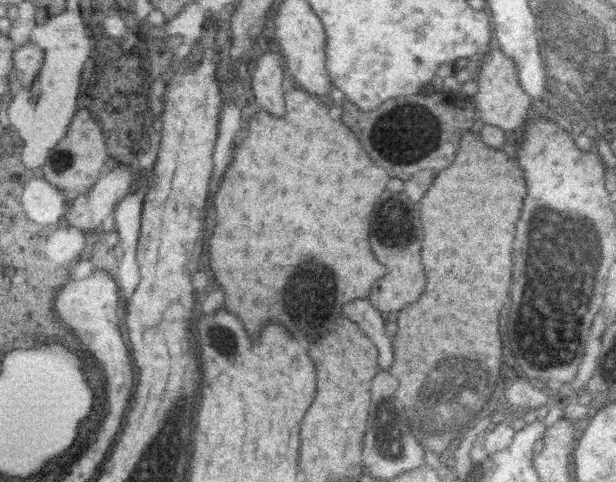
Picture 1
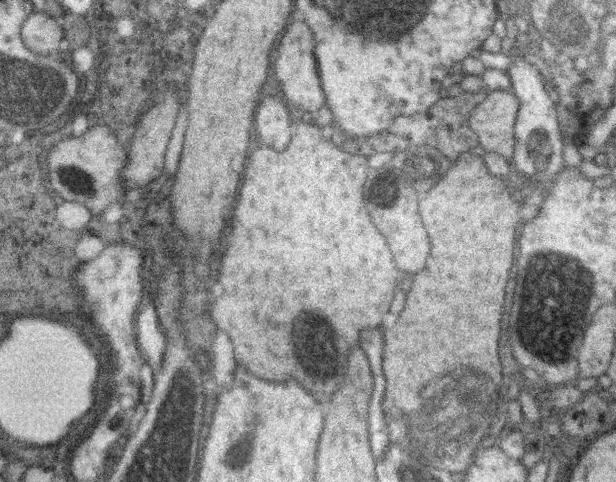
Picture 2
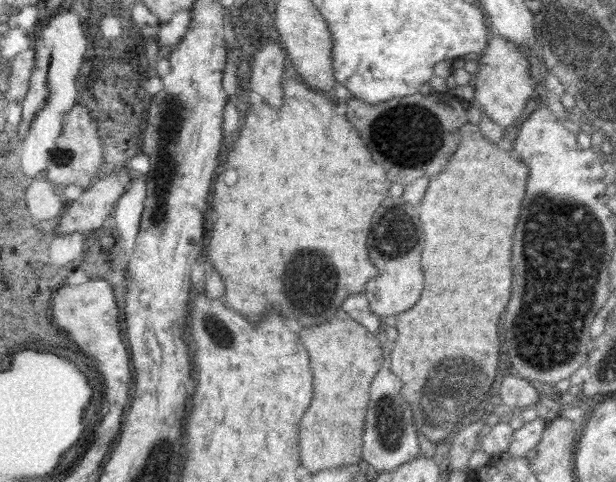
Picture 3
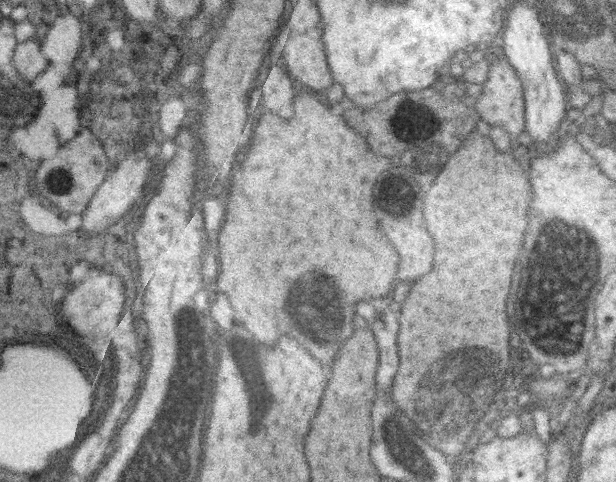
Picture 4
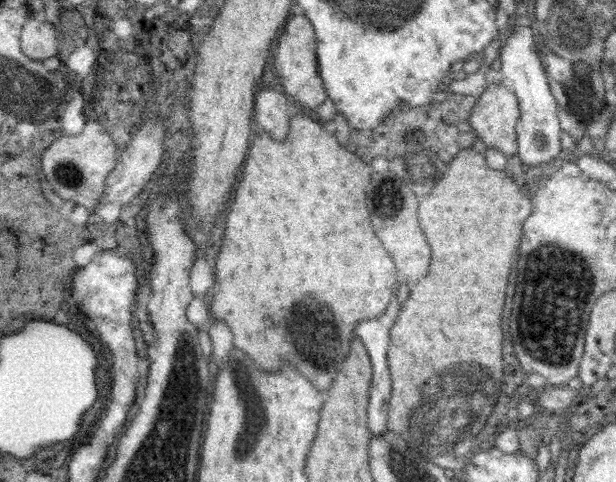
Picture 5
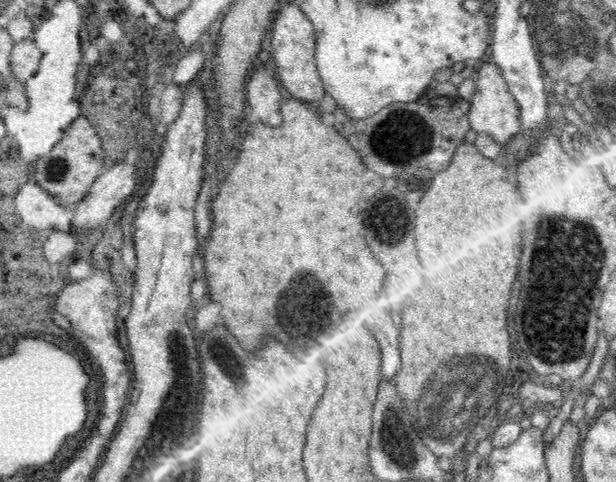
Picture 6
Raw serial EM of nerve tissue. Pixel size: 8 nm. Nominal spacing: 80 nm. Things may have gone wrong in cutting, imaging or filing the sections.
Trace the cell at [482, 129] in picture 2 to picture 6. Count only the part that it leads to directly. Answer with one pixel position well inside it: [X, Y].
[494, 111]

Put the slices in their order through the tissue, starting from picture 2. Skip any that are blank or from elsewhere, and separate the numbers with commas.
2, 5, 4, 6, 1, 3

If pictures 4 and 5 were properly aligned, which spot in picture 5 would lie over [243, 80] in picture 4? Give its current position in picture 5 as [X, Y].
[248, 68]

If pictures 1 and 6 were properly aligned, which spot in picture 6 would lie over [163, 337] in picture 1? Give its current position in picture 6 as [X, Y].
[158, 341]

